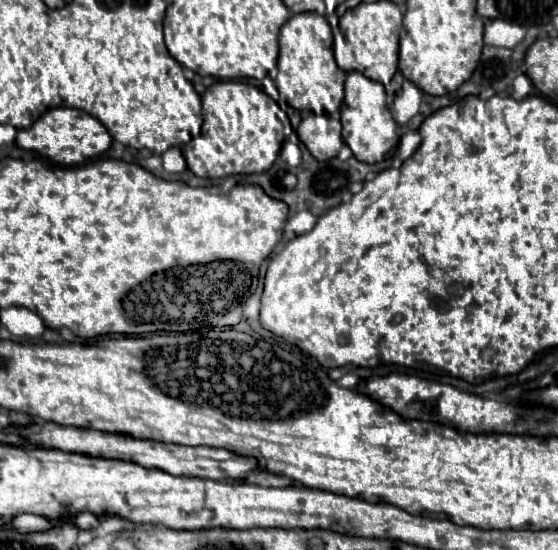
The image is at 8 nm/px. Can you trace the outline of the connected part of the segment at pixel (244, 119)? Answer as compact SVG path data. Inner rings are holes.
M220 81L210 85L202 95L202 133L192 139L188 145L182 147L184 159L188 169L198 177L226 177L226 175L250 175L250 173L264 173L272 167L274 159L278 157L282 143L294 132L287 114L277 103L268 97L258 87L236 83L236 81Z

